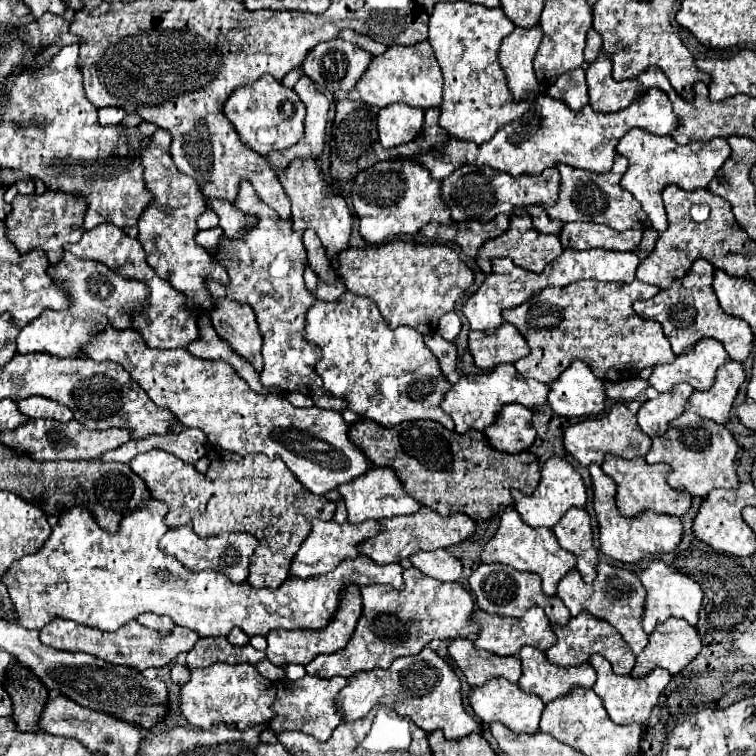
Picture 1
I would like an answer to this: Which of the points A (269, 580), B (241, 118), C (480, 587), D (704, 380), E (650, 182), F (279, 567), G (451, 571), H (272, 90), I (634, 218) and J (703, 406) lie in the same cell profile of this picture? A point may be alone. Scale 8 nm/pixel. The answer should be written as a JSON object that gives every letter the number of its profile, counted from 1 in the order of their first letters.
{"A":1,"B":2,"C":3,"D":4,"E":5,"F":1,"G":6,"H":2,"I":7,"J":8}

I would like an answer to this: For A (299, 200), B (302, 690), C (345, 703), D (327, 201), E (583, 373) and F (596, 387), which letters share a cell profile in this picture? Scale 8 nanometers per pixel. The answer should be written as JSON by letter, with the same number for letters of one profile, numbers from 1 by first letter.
{"A":1,"B":2,"C":3,"D":1,"E":4,"F":4}

